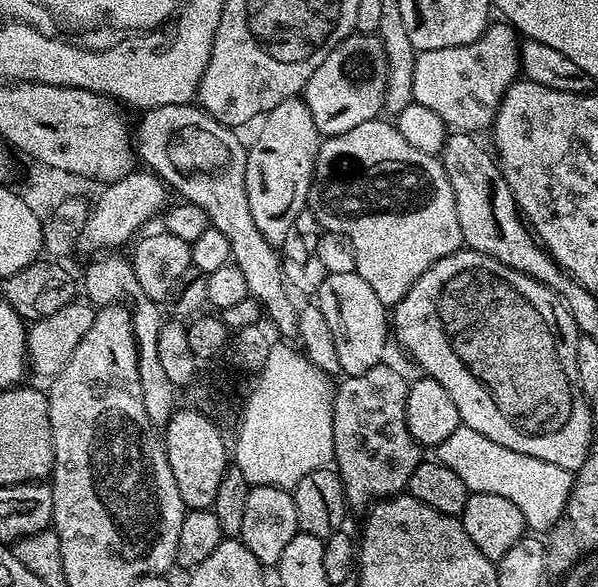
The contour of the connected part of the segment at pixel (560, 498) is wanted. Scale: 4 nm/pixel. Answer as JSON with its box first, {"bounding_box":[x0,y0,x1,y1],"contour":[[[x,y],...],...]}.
{"bounding_box":[436,426,574,534],"contour":[[[459,426],[455,432],[448,434],[444,442],[436,445],[436,452],[438,452],[436,453],[438,463],[448,466],[448,470],[452,470],[452,474],[456,474],[460,482],[464,482],[467,493],[500,494],[500,498],[508,498],[508,502],[515,504],[520,509],[520,514],[524,514],[527,529],[535,533],[542,534],[554,527],[566,508],[574,477],[568,470],[560,466],[552,466],[552,462],[544,462],[540,458],[532,458],[516,450],[508,450],[492,442],[492,438],[484,438],[484,434],[476,434],[476,430],[465,426]]]}

